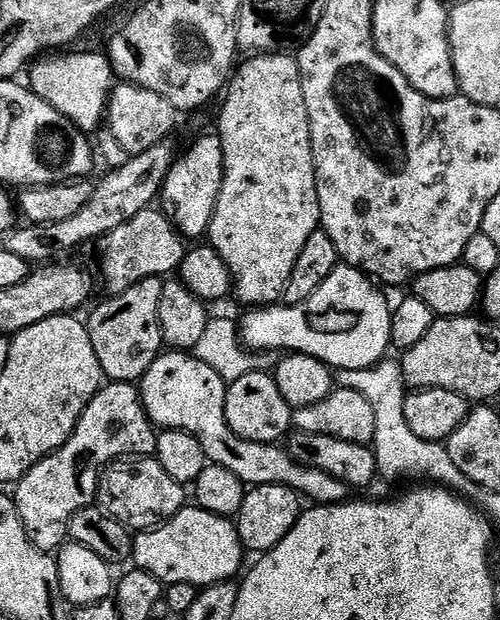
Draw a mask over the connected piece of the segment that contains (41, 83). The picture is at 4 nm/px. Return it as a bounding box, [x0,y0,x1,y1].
[28,51,116,135]

